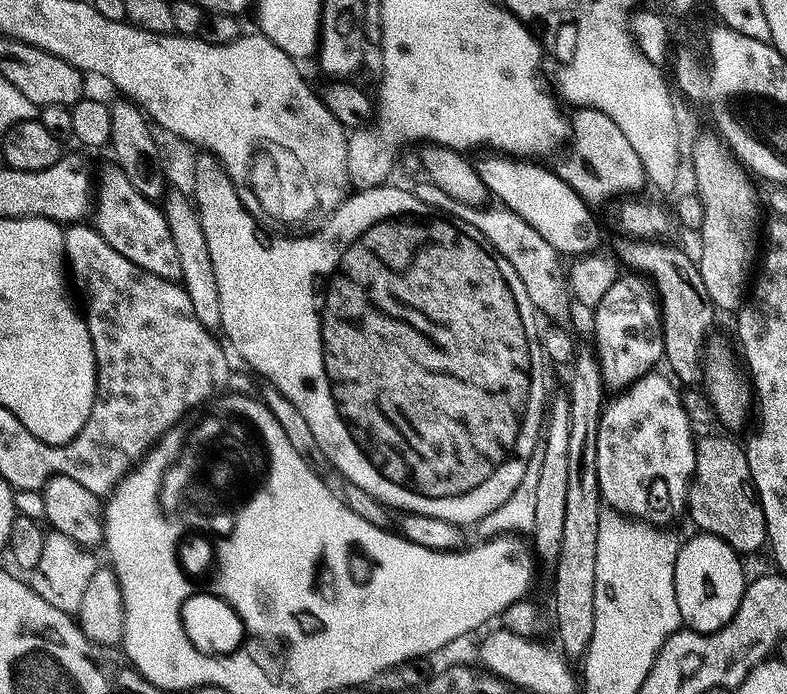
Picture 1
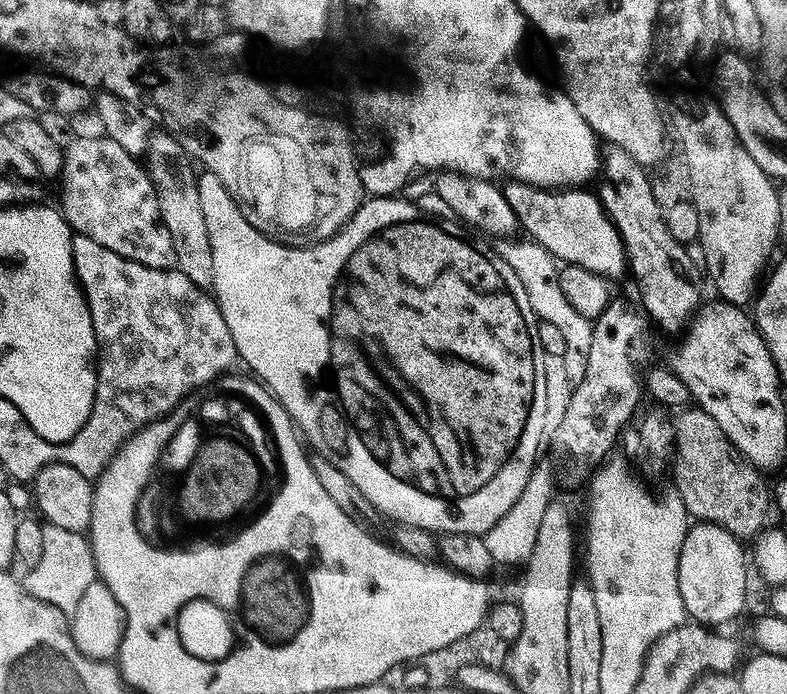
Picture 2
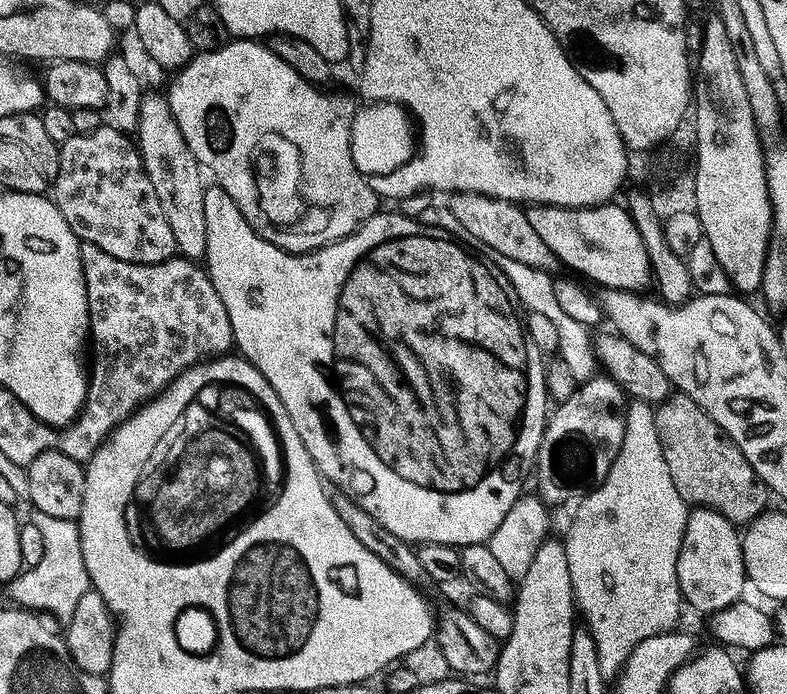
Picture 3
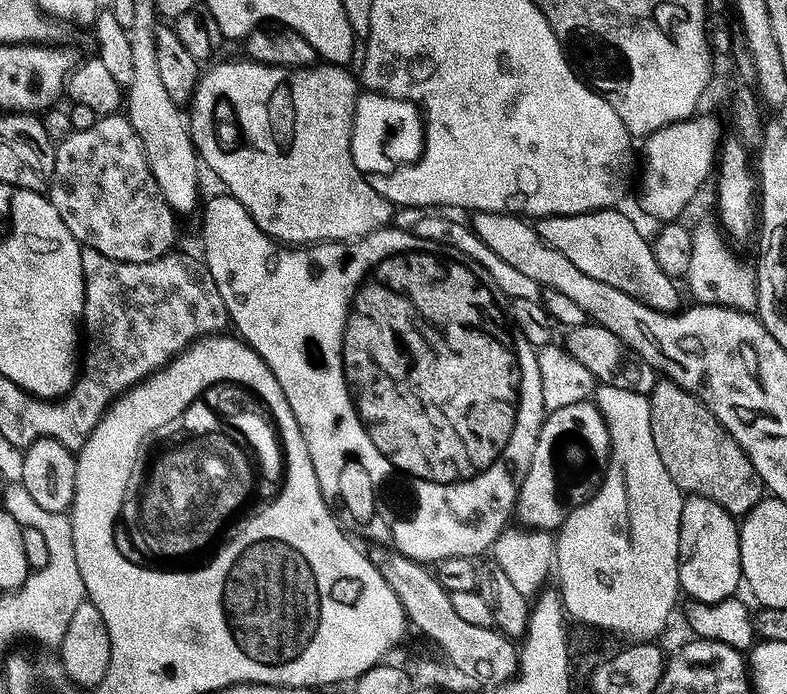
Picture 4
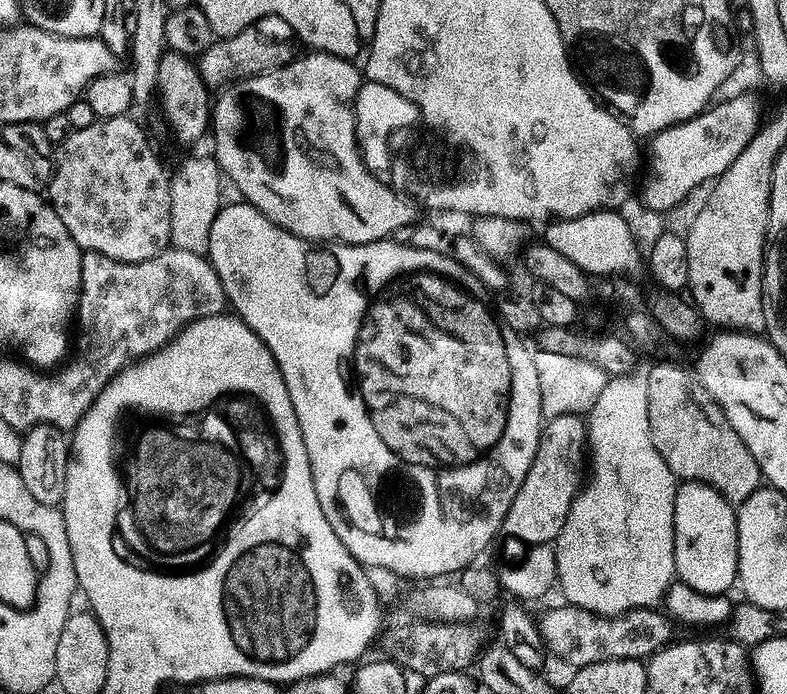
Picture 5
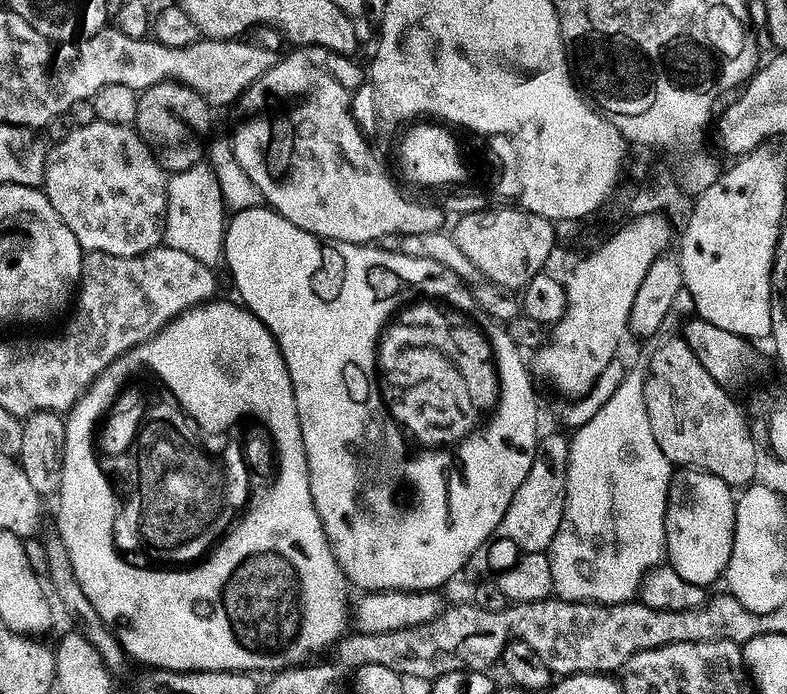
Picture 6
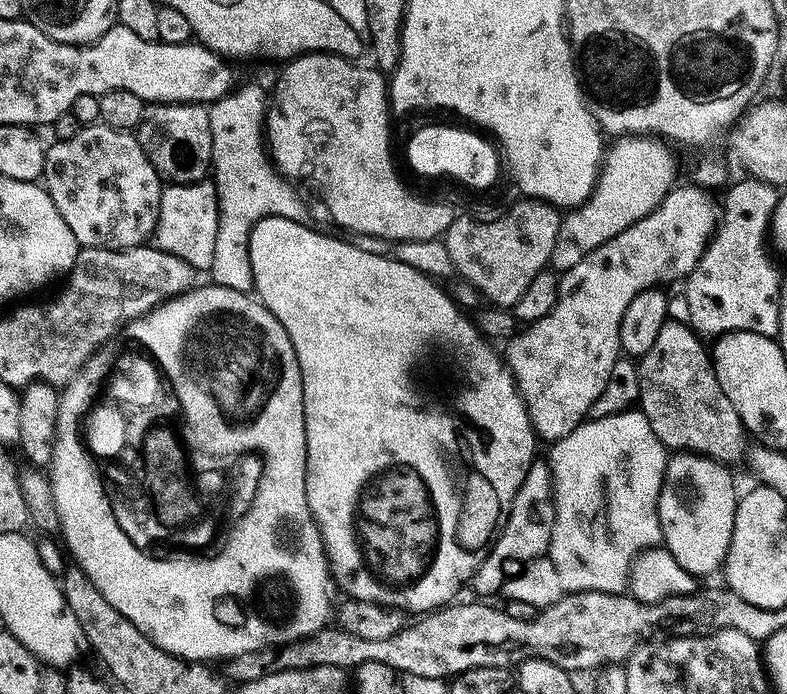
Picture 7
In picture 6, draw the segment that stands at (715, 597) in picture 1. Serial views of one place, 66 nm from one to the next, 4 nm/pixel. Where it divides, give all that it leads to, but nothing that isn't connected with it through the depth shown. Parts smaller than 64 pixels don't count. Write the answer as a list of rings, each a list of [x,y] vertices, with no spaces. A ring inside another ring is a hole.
[[[688,470],[684,477],[673,479],[672,491],[668,493],[668,513],[666,514],[666,538],[668,539],[668,560],[670,567],[686,582],[708,590],[711,584],[721,583],[727,573],[732,557],[732,543],[736,537],[736,501],[731,485],[722,478],[711,476],[708,472]]]

